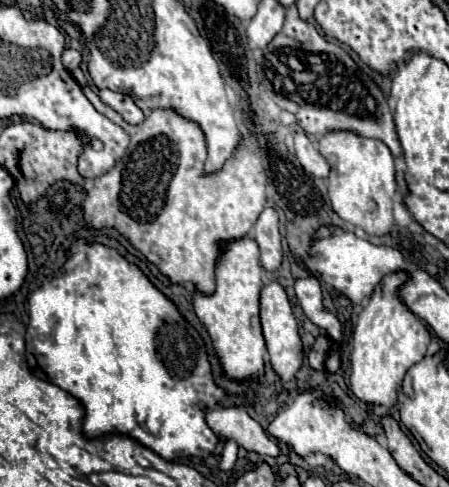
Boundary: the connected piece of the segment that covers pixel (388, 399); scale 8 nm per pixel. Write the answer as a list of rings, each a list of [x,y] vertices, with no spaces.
[[[403,270],[387,274],[373,290],[369,304],[361,310],[355,324],[351,348],[351,390],[357,398],[373,406],[391,408],[397,402],[405,372],[423,360],[431,340],[425,324],[397,296],[407,278],[409,274]]]

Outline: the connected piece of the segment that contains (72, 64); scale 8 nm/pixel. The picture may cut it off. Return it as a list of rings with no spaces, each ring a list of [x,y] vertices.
[[[65,50],[63,52],[63,64],[65,64],[65,68],[71,72],[71,70],[75,70],[77,66],[81,66],[81,52],[77,52],[77,50]]]

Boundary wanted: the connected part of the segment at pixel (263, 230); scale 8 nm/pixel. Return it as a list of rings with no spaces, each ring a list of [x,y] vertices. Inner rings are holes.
[[[267,206],[261,214],[259,220],[255,222],[251,236],[257,240],[259,250],[261,250],[261,264],[267,268],[269,262],[273,260],[283,260],[283,236],[279,232],[279,214],[275,208]]]

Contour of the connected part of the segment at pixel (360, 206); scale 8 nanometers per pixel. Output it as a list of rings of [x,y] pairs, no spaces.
[[[329,132],[319,138],[319,152],[325,156],[331,172],[327,178],[327,188],[329,188],[329,198],[333,210],[343,218],[345,222],[353,224],[355,228],[361,228],[363,232],[371,236],[385,236],[393,228],[393,196],[397,190],[397,180],[395,180],[395,166],[393,166],[393,156],[389,148],[371,138],[361,138],[353,132]]]

